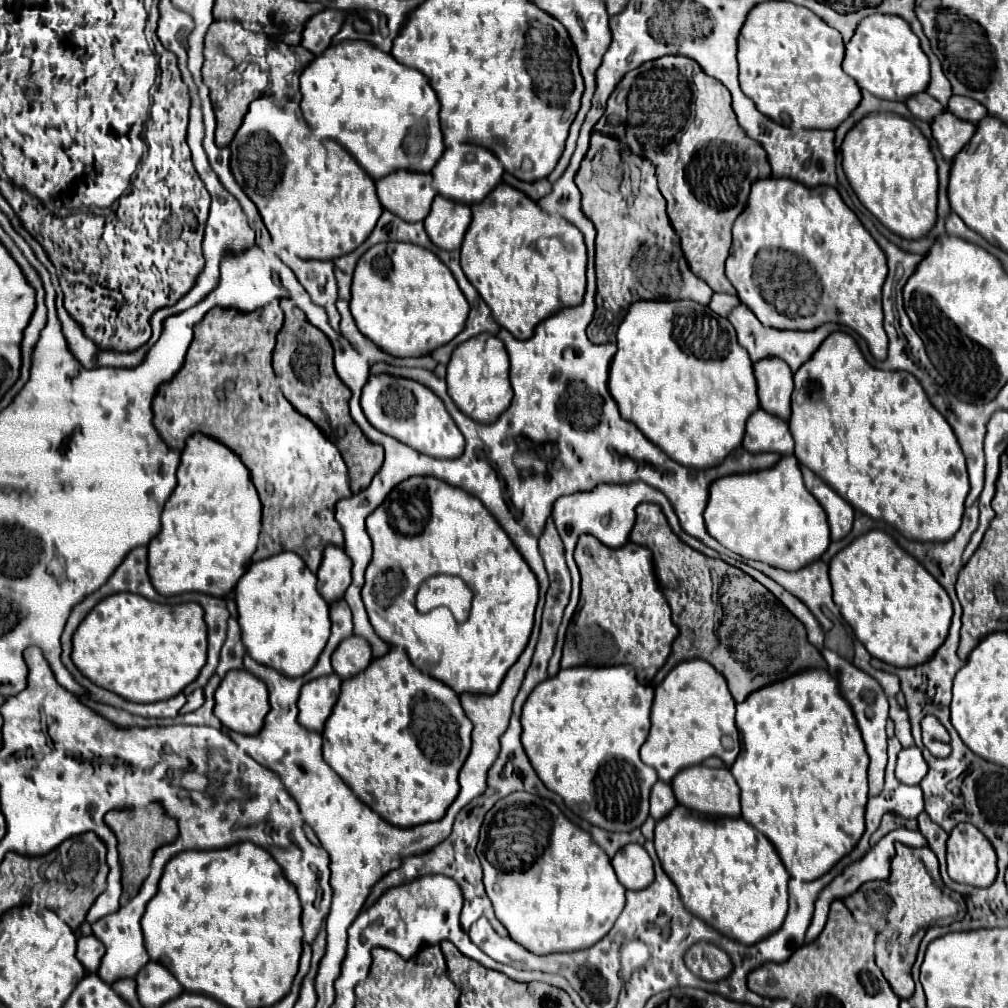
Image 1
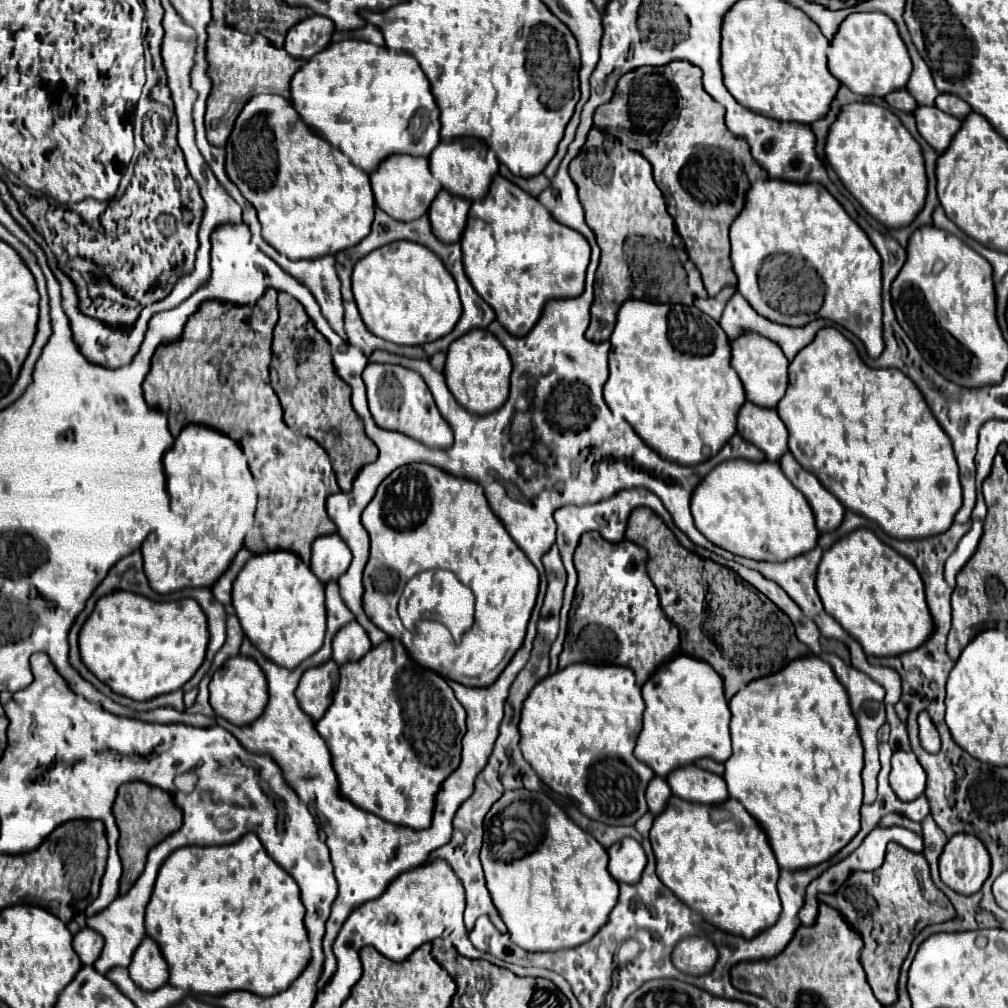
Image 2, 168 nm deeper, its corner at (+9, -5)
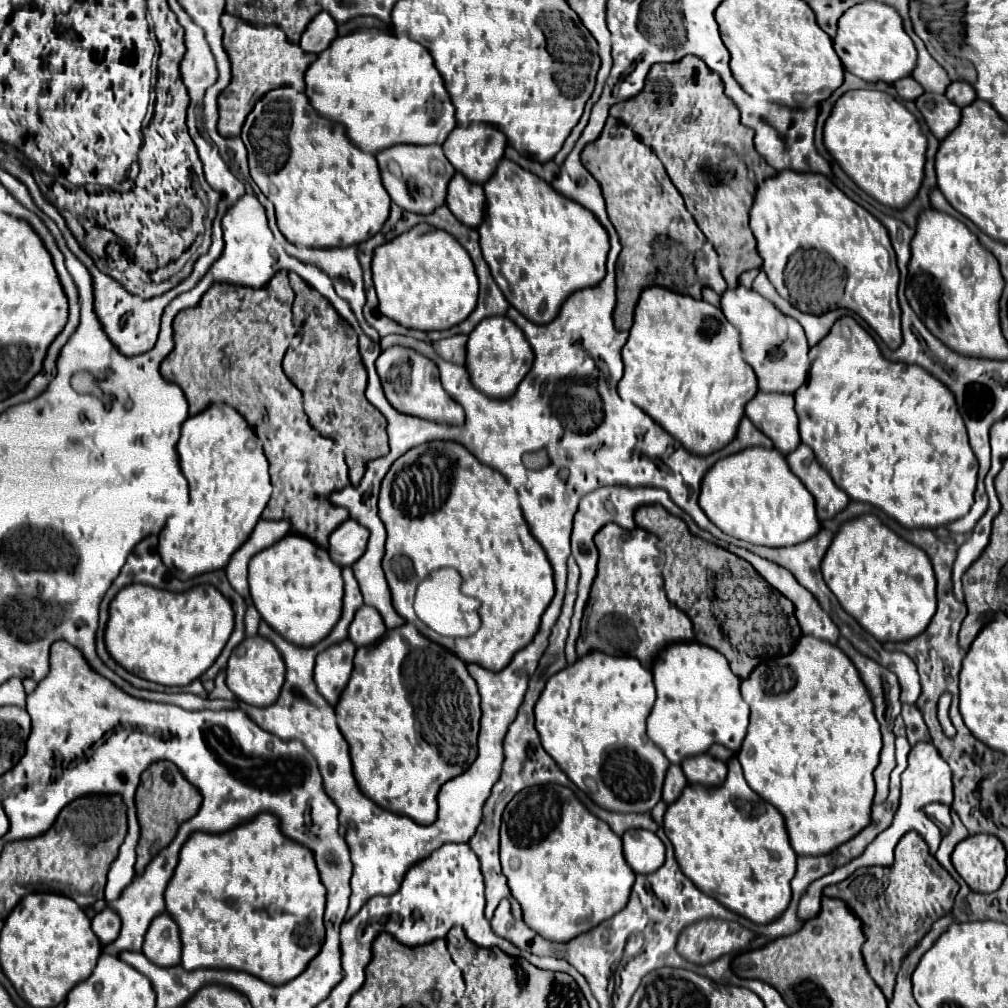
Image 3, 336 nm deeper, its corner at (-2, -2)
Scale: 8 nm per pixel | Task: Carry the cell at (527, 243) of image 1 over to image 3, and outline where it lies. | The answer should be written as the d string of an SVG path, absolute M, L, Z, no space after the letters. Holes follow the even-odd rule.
M503 159L501 167L489 183L483 185L487 197L487 211L479 225L479 243L483 259L487 261L491 275L503 291L509 305L513 305L525 319L535 325L549 323L561 309L561 303L579 289L593 287L605 277L605 261L609 251L609 235L599 221L579 203L559 195L549 183L537 175L521 169L517 163Z

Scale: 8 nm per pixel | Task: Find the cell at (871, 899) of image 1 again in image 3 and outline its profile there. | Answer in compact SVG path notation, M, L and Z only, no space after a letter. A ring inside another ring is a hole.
M909 831L895 847L895 863L891 867L861 867L849 879L829 885L823 895L841 899L861 919L867 937L863 959L869 975L879 985L887 999L893 997L895 977L905 955L917 947L931 925L953 909L953 899L959 891L957 881L937 863L923 839Z

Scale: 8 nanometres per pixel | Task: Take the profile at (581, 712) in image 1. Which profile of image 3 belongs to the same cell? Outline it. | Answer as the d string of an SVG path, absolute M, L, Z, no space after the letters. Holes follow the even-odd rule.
M593 651L549 679L535 705L535 727L543 749L553 755L559 769L599 807L615 813L647 813L661 801L665 771L671 765L645 733L645 721L653 703L655 685L651 671L645 671L637 659Z

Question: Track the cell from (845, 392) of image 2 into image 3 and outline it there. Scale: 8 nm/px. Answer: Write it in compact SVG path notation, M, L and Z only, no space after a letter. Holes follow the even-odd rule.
M841 317L833 323L829 335L825 339L821 339L821 343L817 343L817 347L809 349L809 359L811 359L811 367L809 367L809 377L805 381L803 391L795 391L795 411L799 415L799 433L801 433L801 443L805 443L807 447L813 449L817 461L829 471L829 475L833 477L833 481L837 483L837 487L841 487L853 501L863 501L863 503L871 503L879 509L883 509L889 517L893 517L897 523L901 523L907 529L917 529L917 527L925 527L925 529L935 529L935 527L943 527L949 525L953 521L957 521L959 517L963 517L971 505L973 505L973 493L975 493L975 483L977 483L977 459L969 447L967 441L967 431L963 425L963 419L957 411L955 399L951 395L951 391L937 383L937 379L933 379L933 375L929 375L927 371L923 371L917 365L907 365L907 363L893 363L883 359L883 355L879 353L877 343L873 341L873 337L861 327L857 325L851 317Z

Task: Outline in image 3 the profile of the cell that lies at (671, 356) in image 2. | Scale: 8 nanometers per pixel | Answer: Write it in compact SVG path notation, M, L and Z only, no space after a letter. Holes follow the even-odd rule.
M649 287L641 293L635 307L633 327L623 347L623 363L625 373L617 387L619 397L643 409L693 455L711 455L727 447L737 435L737 427L745 415L745 405L759 391L755 373L743 359L739 331L727 321L723 311L707 301L683 297L665 291L663 287Z

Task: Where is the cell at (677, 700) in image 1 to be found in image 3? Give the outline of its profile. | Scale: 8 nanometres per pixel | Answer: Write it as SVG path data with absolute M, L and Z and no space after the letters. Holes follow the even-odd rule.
M695 641L683 645L679 643L669 651L661 651L661 659L653 663L653 679L657 687L657 701L647 719L647 735L671 763L679 765L687 757L707 753L707 749L715 743L727 747L733 753L741 749L749 725L749 705L743 701L739 691L741 679L737 679L737 675L731 673L725 657L721 657L711 647Z

